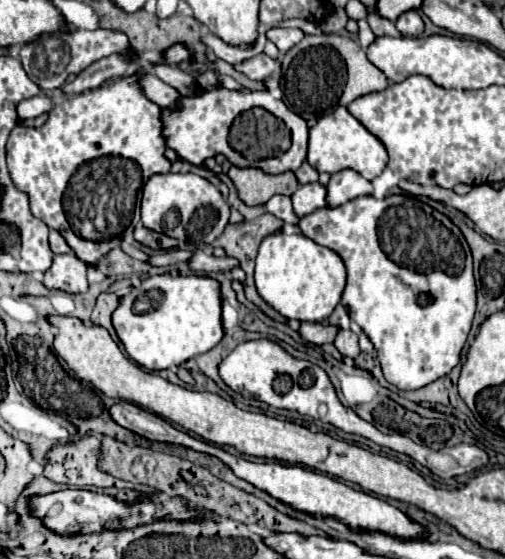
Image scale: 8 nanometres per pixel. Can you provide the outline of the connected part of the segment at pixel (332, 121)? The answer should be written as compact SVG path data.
M337 107L333 113L323 115L315 127L309 129L309 155L307 161L319 171L327 173L337 173L341 169L355 169L359 171L365 179L375 179L381 175L381 171L387 165L387 151L383 143L371 135L363 123L359 123L347 107Z

